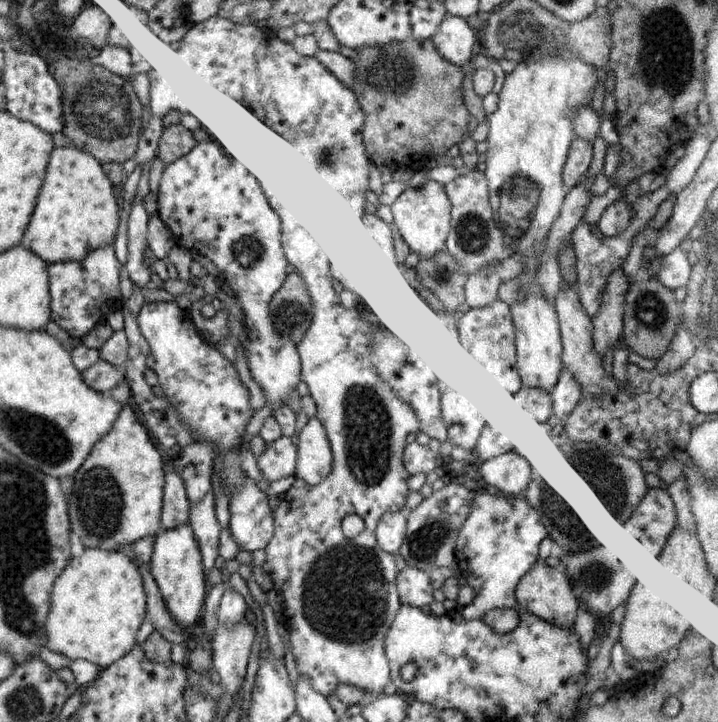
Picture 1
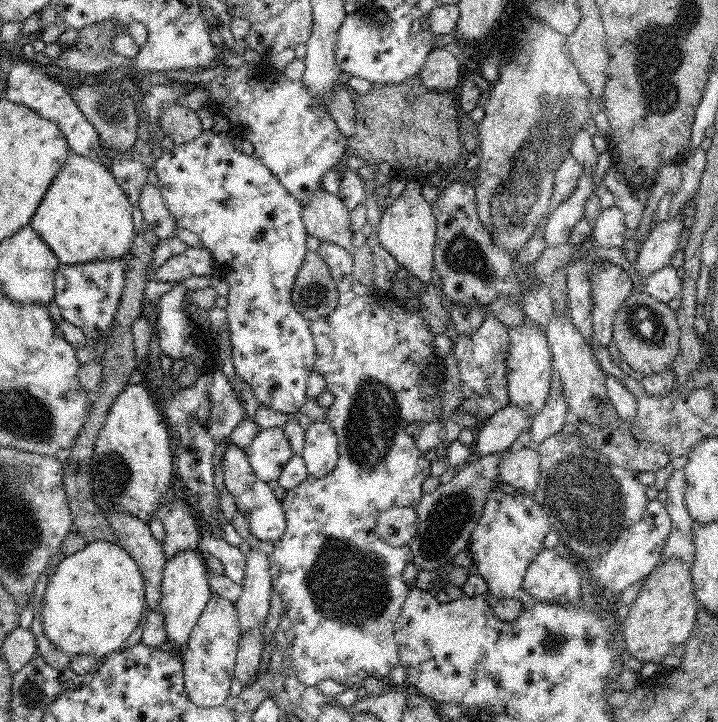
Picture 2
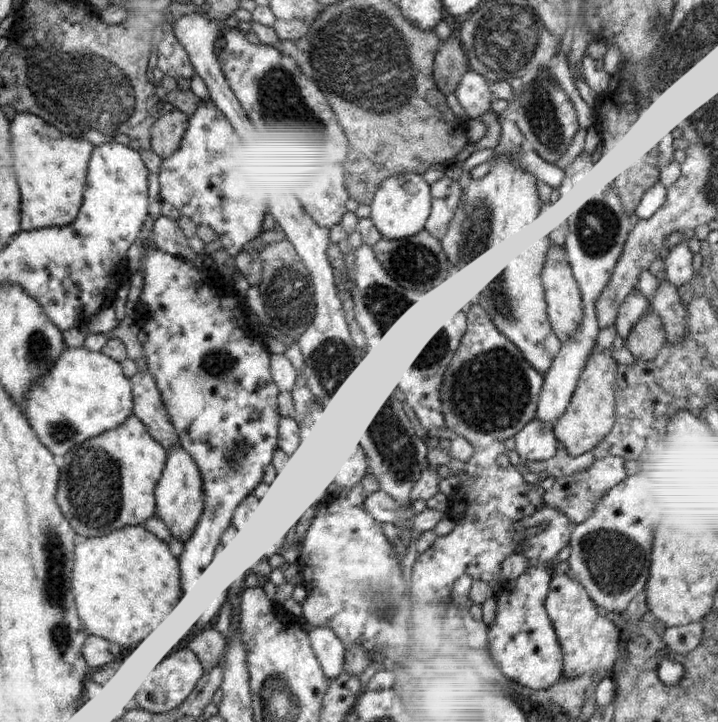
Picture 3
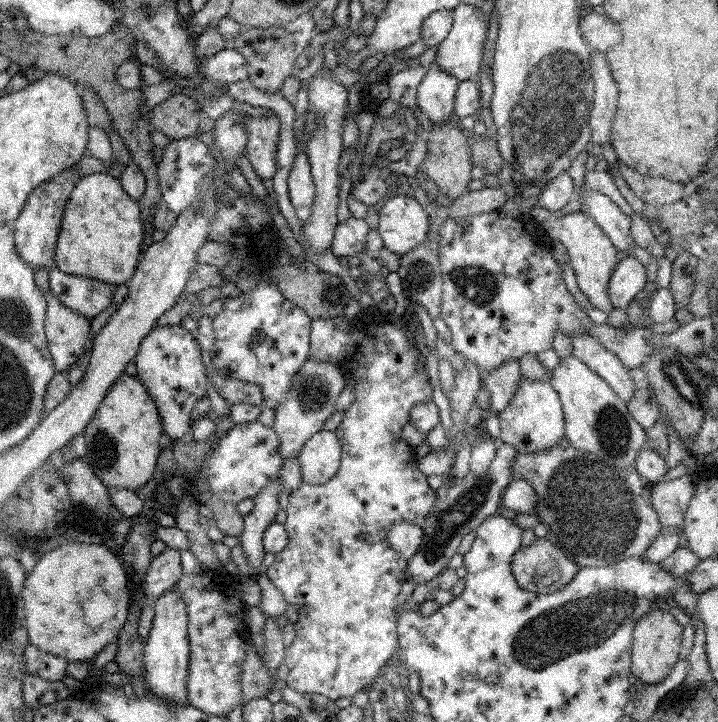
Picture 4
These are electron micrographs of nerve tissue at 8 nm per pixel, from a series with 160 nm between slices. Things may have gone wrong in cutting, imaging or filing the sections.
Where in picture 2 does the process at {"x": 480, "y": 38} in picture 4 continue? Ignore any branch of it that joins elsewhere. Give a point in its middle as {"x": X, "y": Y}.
{"x": 486, "y": 0}

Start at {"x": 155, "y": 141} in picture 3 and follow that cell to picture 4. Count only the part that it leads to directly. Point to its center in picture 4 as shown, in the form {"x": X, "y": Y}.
{"x": 179, "y": 117}

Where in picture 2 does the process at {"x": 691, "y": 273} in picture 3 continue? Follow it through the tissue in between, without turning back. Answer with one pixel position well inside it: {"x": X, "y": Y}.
{"x": 666, "y": 284}

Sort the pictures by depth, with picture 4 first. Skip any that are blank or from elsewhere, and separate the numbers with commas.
4, 2, 1, 3

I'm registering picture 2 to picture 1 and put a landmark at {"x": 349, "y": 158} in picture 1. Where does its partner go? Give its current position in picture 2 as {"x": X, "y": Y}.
{"x": 334, "y": 174}

